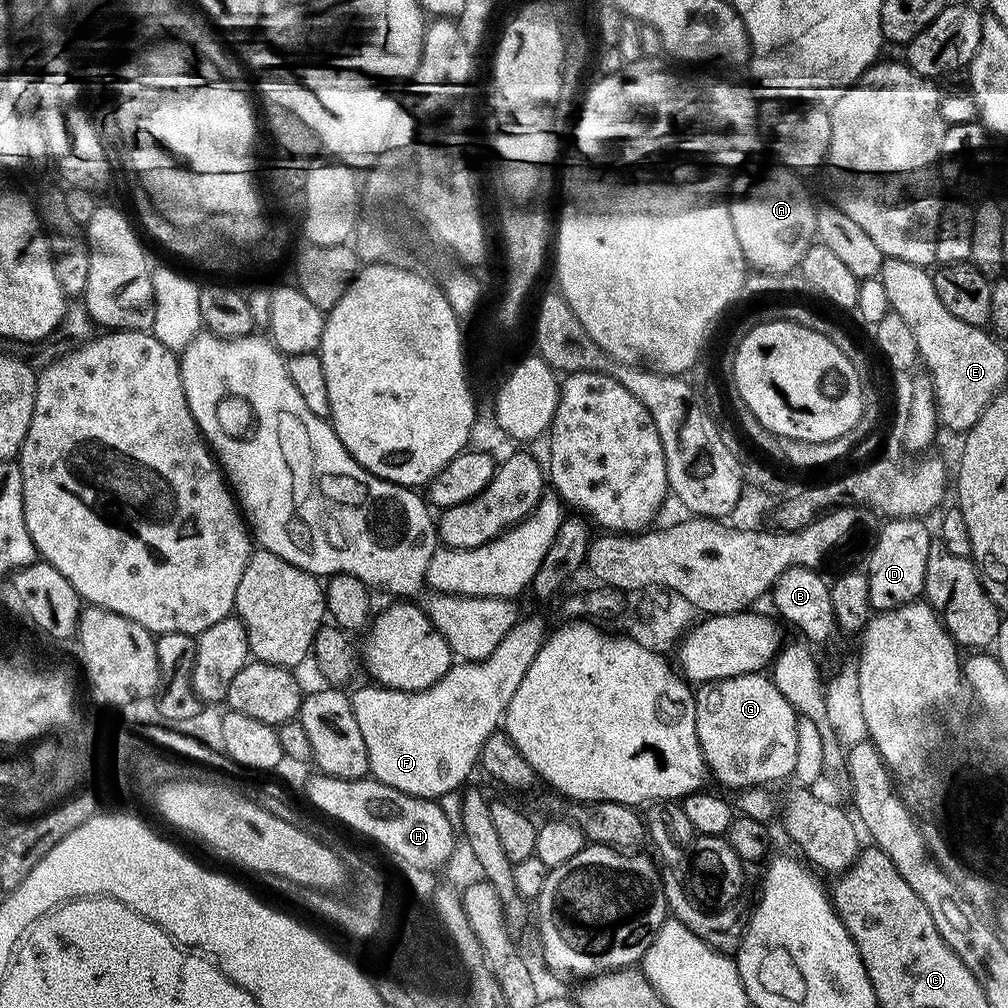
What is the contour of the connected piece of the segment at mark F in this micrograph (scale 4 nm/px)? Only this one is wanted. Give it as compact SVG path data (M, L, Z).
M540 615L521 617L486 659L453 663L448 672L427 689L406 692L369 684L352 690L349 693L349 704L366 744L365 759L371 777L414 797L438 800L447 793L457 791L469 776L472 766L474 768L477 765L486 737L499 727L506 706L518 688L518 683L525 677L530 662L544 644L547 634Z

